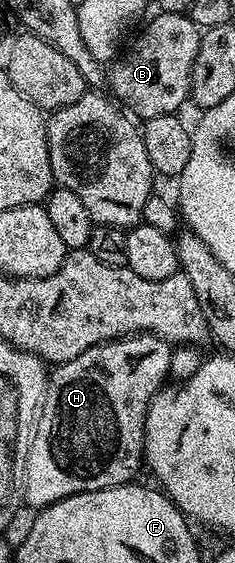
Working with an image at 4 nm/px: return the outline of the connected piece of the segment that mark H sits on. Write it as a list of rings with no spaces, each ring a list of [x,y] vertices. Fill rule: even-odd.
[[[136,333],[93,345],[63,365],[53,366],[46,386],[44,408],[34,426],[26,464],[25,504],[45,507],[84,491],[100,491],[135,480],[134,472],[144,465],[146,412],[154,394],[170,377],[170,342],[155,333]]]

